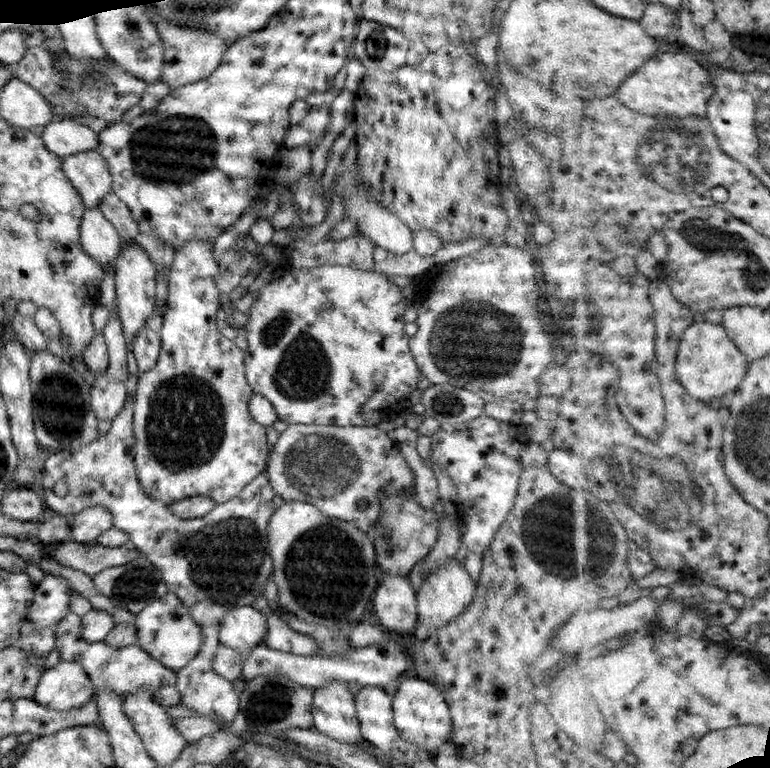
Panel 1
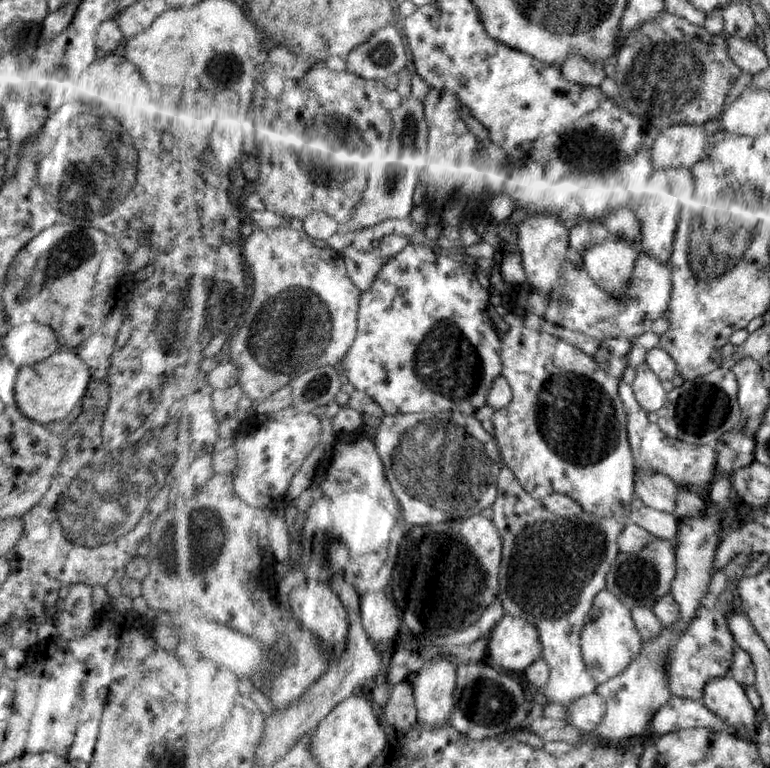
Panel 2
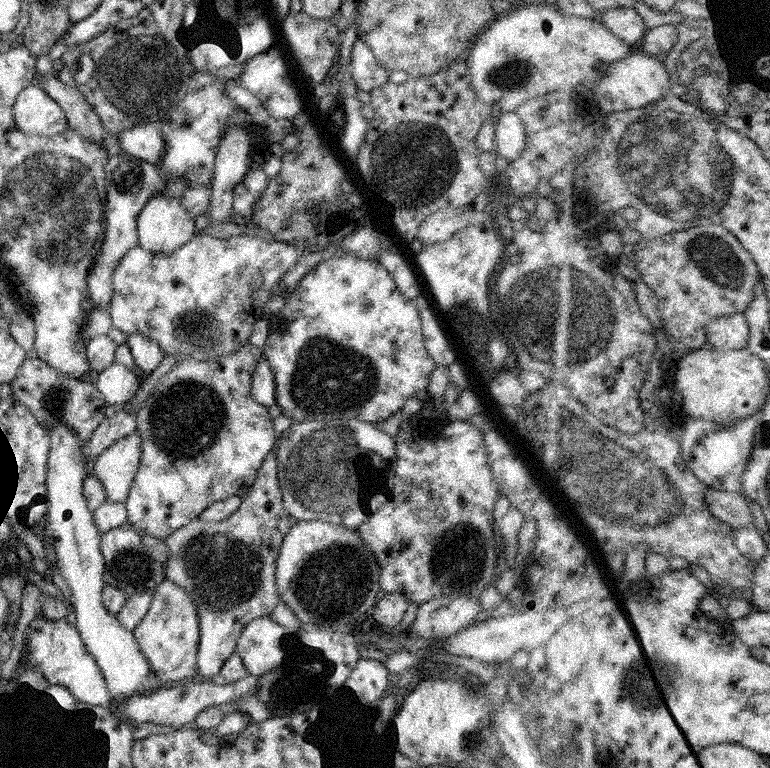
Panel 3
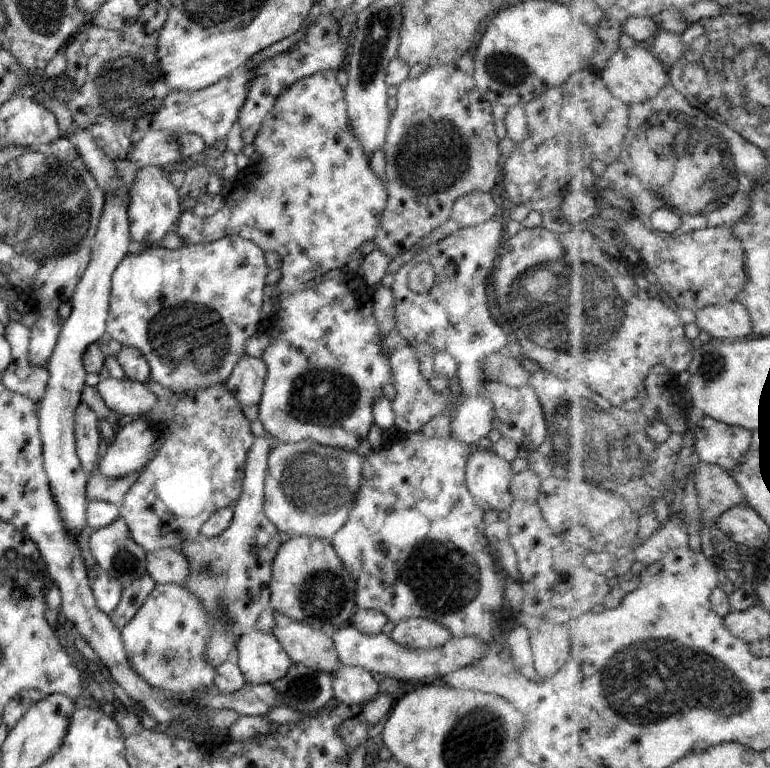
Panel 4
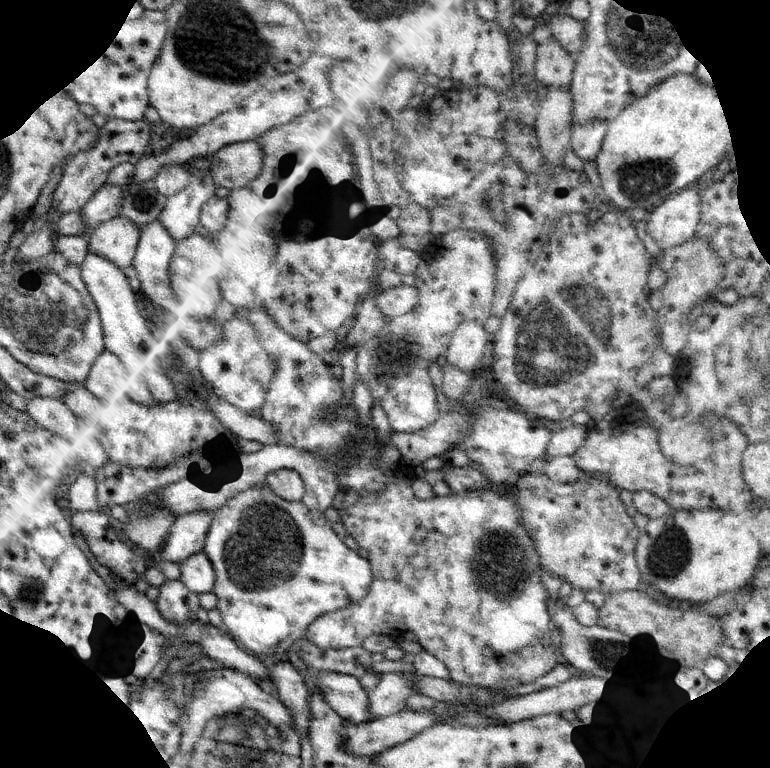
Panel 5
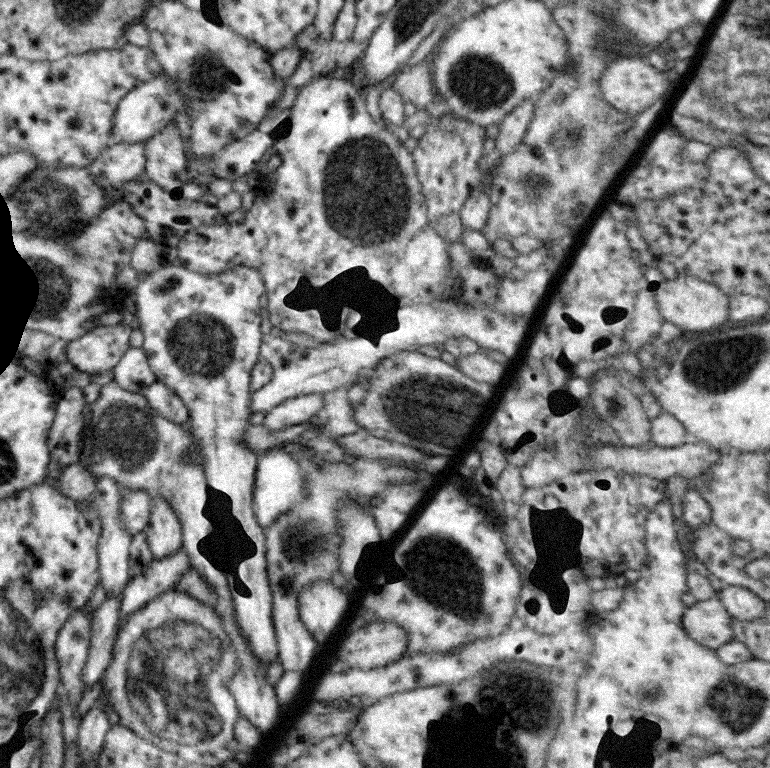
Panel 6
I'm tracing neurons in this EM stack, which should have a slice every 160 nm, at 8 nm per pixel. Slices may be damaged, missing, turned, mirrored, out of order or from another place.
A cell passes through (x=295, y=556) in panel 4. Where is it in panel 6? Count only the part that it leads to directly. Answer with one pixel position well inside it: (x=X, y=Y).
(x=325, y=612)

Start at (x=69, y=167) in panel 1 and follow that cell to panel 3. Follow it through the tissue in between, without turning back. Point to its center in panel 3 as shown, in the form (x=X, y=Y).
(x=131, y=183)

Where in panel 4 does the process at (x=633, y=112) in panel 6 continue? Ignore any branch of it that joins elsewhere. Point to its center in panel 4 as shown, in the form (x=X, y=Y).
(x=634, y=75)

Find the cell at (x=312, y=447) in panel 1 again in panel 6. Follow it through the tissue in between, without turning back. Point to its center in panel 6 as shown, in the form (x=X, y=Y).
(x=278, y=483)

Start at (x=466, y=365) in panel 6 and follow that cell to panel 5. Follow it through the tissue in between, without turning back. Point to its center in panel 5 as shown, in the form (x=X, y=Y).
(x=464, y=352)

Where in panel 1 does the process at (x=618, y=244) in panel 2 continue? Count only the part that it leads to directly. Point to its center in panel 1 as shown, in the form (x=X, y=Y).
(x=133, y=274)

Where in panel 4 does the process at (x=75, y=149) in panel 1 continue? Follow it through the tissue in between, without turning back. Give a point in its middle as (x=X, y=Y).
(x=156, y=148)

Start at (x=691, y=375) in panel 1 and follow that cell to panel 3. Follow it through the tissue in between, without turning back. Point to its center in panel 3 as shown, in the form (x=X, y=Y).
(x=721, y=387)

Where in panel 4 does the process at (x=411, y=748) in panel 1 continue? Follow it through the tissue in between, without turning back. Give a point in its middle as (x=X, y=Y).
(x=354, y=686)

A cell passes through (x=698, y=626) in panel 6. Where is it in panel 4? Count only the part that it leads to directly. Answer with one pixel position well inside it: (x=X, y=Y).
(x=754, y=626)

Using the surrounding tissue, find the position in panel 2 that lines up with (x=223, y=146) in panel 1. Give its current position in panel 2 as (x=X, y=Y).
(x=544, y=146)

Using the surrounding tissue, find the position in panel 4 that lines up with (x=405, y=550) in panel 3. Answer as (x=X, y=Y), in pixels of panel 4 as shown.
(x=387, y=560)

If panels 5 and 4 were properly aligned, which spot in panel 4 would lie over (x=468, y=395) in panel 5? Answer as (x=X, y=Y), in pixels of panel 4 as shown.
(x=447, y=321)

